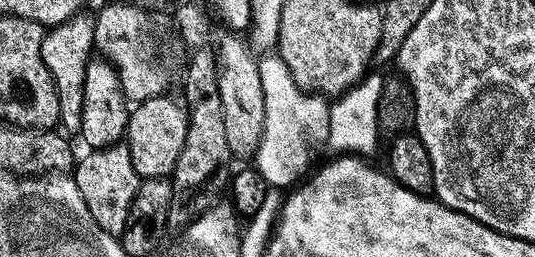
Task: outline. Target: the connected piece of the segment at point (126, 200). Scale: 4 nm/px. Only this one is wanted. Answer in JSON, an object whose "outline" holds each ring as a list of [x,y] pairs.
{"outline":[[[123,141],[114,143],[111,147],[91,149],[86,153],[88,155],[84,159],[82,156],[73,167],[77,189],[98,225],[113,236],[122,236],[141,182],[137,169],[133,167],[133,157],[129,155],[129,149]]]}

